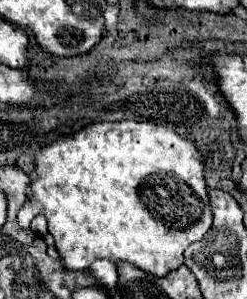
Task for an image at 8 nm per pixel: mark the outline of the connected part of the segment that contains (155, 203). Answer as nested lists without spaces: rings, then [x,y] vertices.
[[[121,120],[121,122],[95,122],[85,126],[83,130],[77,130],[69,136],[61,136],[59,140],[55,140],[53,144],[41,148],[41,152],[37,152],[35,156],[35,178],[31,180],[31,192],[27,196],[27,202],[23,204],[23,208],[19,210],[19,224],[21,228],[29,226],[29,220],[33,220],[35,216],[45,216],[47,224],[49,224],[49,234],[55,238],[55,248],[61,254],[61,258],[65,260],[65,268],[69,270],[85,270],[89,268],[95,260],[99,258],[107,258],[111,262],[129,262],[149,274],[155,276],[165,276],[171,270],[179,268],[183,264],[183,252],[189,244],[201,240],[207,230],[211,228],[211,206],[209,206],[209,194],[207,194],[207,184],[203,178],[203,164],[201,164],[201,154],[195,150],[195,146],[191,142],[187,142],[185,138],[181,138],[177,132],[173,132],[171,128],[153,124],[153,122],[137,122],[137,120]]]

